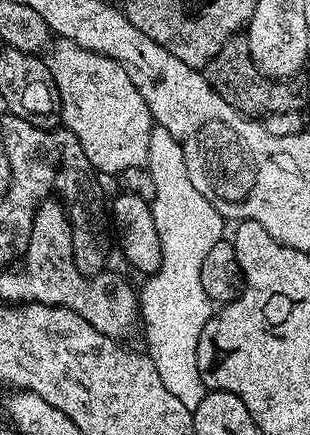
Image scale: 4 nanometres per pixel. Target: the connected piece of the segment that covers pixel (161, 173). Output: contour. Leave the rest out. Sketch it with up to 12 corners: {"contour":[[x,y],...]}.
{"contour":[[155,125],[145,170],[164,253],[140,287],[160,381],[189,411],[207,388],[200,269],[224,220]]}

